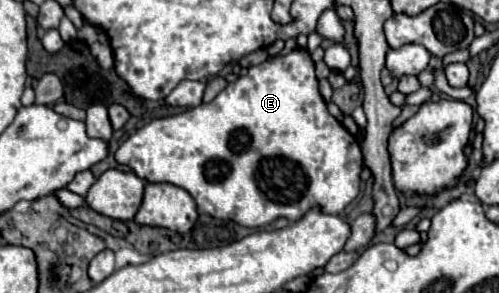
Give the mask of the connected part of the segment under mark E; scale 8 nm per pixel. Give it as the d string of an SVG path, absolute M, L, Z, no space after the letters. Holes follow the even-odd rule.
M295 48L291 54L283 56L283 58L275 58L275 60L265 60L261 62L259 66L251 66L249 72L241 78L237 78L235 82L229 82L225 90L221 90L217 94L215 100L211 100L209 104L201 104L197 108L189 108L177 116L167 116L167 118L159 118L159 120L153 120L149 124L145 124L143 128L139 128L133 136L129 136L121 146L119 150L115 152L115 160L119 164L125 164L129 166L139 178L143 178L145 182L153 182L153 184L159 184L159 182L169 182L169 184L175 184L183 190L187 190L195 202L197 202L197 210L201 214L207 214L207 216L213 216L213 218L219 218L219 220L235 220L237 224L241 226L247 226L247 228L261 228L261 226L267 226L271 224L273 220L277 218L287 218L291 222L297 222L299 218L303 218L309 210L313 208L319 208L323 210L323 214L339 214L343 212L343 208L359 194L359 174L363 170L363 158L361 158L361 148L359 148L359 142L355 136L351 136L345 126L333 118L329 112L327 112L327 106L325 106L325 100L323 96L319 94L319 86L317 86L317 78L315 78L315 64L309 56L307 50L303 48ZM211 158L213 158L213 180L209 176L209 164L211 164Z

